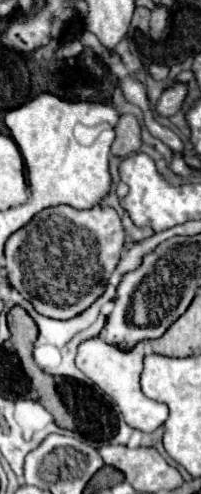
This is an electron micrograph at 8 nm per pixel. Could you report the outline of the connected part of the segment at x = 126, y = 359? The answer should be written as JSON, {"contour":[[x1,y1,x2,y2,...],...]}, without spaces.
{"contour":[[94,337,78,347,76,365,84,375,88,375,92,379,93,386,97,385,97,388,102,389,105,394,112,397,112,410,118,411,118,415,123,415,123,420,132,429,138,429,144,433,154,433,168,419,168,407,164,403,148,399,142,393,142,389,140,389,142,359,144,359,144,343,136,345,136,349,126,353,114,345,104,343,100,337]]}

